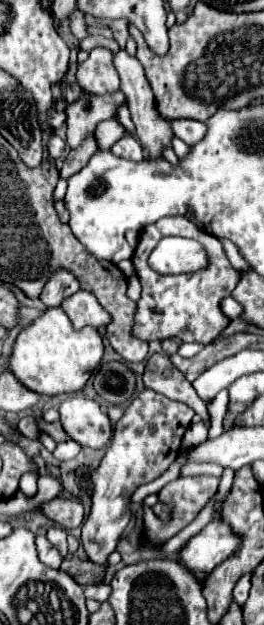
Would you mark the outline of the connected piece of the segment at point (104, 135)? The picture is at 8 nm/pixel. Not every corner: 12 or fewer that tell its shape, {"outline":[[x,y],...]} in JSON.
{"outline":[[116,120],[102,121],[94,132],[99,150],[108,151],[125,134]]}

